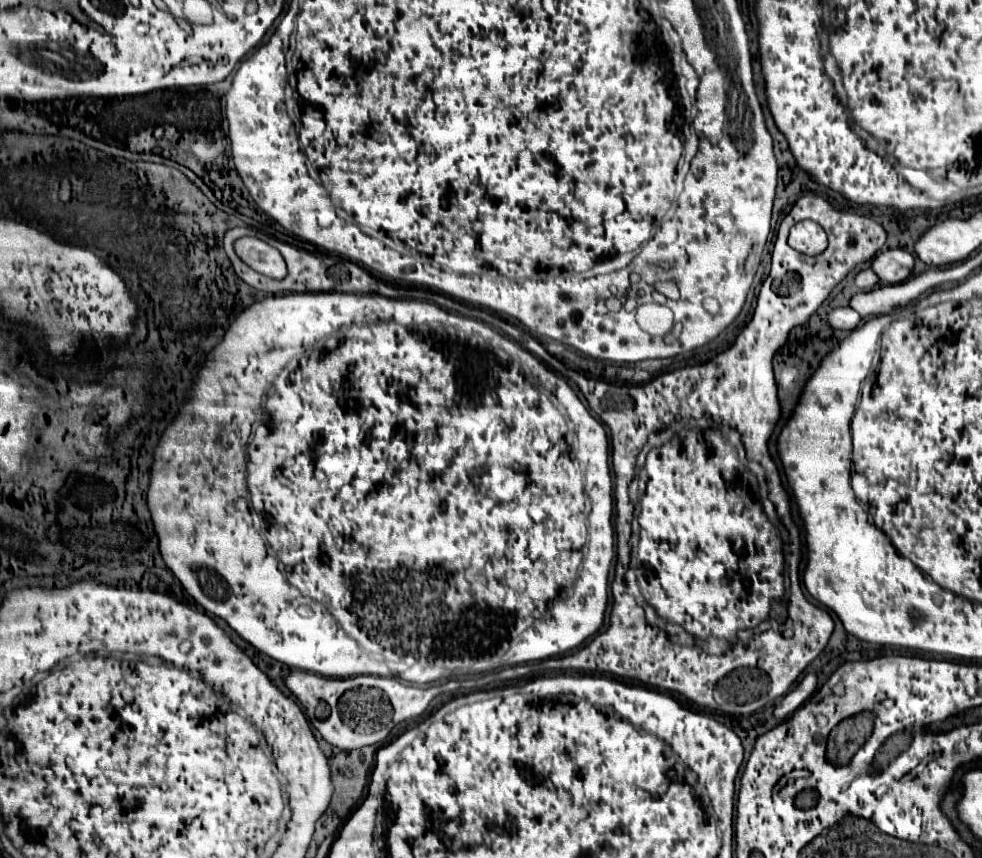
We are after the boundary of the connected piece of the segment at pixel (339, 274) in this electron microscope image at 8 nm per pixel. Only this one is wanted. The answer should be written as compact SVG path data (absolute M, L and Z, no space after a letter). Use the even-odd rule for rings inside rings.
M233 228L225 234L223 238L223 248L235 268L235 274L247 282L251 288L257 288L261 292L271 292L271 294L279 294L279 292L379 292L379 280L373 278L371 274L367 274L363 268L355 268L355 264L347 262L345 258L339 258L339 256L333 256L333 254L313 254L309 252L307 248L301 248L293 242L303 242L299 238L289 238L289 242L283 242L283 240L277 240L275 236L267 236L263 232L257 232L257 230L249 230L249 228ZM241 236L257 236L261 240L265 240L267 244L275 246L285 262L287 262L287 276L283 280L273 280L273 278L267 278L255 270L251 270L247 264L243 264L235 250L233 250L233 242Z

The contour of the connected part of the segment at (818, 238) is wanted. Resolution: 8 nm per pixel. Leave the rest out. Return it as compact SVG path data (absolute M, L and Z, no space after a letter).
M801 220L791 228L789 246L799 250L801 254L815 256L827 248L827 234L817 222Z

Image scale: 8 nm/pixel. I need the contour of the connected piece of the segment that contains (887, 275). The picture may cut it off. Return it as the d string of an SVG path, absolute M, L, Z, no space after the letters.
M885 250L871 260L871 270L883 284L899 284L907 280L915 258L905 250Z

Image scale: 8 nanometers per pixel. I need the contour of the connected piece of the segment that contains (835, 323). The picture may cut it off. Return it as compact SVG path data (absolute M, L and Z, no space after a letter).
M835 308L827 314L827 324L835 330L853 330L861 324L861 316L853 308Z

